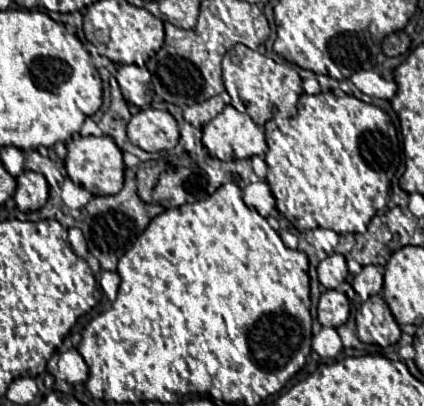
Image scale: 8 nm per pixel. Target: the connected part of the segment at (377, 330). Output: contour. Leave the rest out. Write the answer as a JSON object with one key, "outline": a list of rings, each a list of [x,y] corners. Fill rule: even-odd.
{"outline":[[[380,295],[370,297],[356,313],[358,339],[380,347],[396,345],[400,341],[400,325],[392,317],[386,301]]]}

